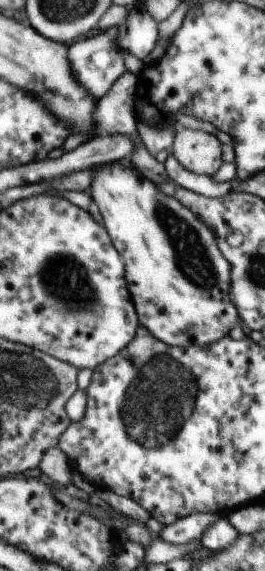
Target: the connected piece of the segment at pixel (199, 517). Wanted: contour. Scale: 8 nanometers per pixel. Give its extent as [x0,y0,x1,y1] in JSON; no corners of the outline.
[159,512,222,543]

